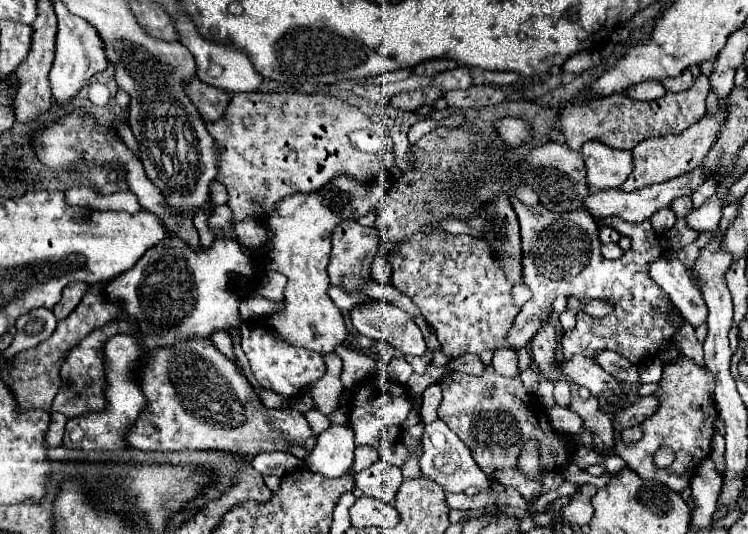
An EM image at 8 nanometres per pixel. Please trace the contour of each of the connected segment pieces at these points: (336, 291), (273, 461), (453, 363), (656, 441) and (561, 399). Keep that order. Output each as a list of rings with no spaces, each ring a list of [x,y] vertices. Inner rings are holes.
[[[331,286],[331,288],[329,288],[329,296],[331,296],[331,300],[339,306],[341,312],[351,312],[351,308],[357,308],[357,306],[367,304],[367,302],[373,300],[373,298],[367,296],[367,294],[347,294],[345,290],[341,290],[341,286],[339,286],[339,288],[337,288],[337,286]]]
[[[263,452],[253,458],[253,468],[261,472],[263,476],[275,474],[275,476],[285,476],[293,468],[297,468],[299,458],[295,458],[289,452]]]
[[[470,354],[451,359],[448,366],[452,371],[475,376],[480,376],[484,371],[484,365],[480,359]]]
[[[681,356],[673,364],[667,364],[663,368],[661,390],[657,392],[661,404],[659,404],[659,410],[641,424],[643,438],[639,442],[621,442],[621,448],[615,448],[615,454],[623,458],[627,466],[635,470],[641,478],[663,482],[671,490],[681,492],[689,484],[697,464],[701,464],[711,452],[711,442],[715,436],[713,424],[717,420],[717,408],[711,396],[713,386],[715,386],[713,374],[709,374],[707,368],[697,366],[693,360],[685,356]],[[663,444],[673,448],[675,462],[669,468],[661,470],[661,468],[655,468],[653,454]]]
[[[557,382],[553,398],[557,406],[569,406],[569,382]]]

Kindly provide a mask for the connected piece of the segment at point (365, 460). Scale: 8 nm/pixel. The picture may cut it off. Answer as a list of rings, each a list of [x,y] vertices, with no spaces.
[[[358,446],[355,458],[357,458],[357,462],[355,462],[355,472],[357,472],[371,466],[379,458],[379,454],[371,446]]]

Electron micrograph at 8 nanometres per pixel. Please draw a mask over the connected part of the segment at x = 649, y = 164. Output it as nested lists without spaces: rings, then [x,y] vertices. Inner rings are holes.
[[[719,98],[719,108],[717,108],[715,114],[707,112],[699,122],[695,122],[693,126],[683,130],[681,134],[667,134],[667,136],[647,138],[641,144],[637,144],[633,148],[635,168],[633,168],[631,176],[625,180],[625,184],[621,186],[621,190],[631,192],[631,190],[639,190],[639,188],[645,188],[645,186],[651,186],[651,184],[659,184],[659,182],[665,182],[669,178],[677,178],[677,176],[687,174],[689,170],[695,170],[697,166],[701,166],[701,162],[705,160],[709,148],[715,144],[717,134],[723,126],[727,114],[729,114],[727,98]]]

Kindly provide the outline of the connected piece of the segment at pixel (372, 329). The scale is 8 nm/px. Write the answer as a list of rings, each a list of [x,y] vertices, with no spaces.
[[[371,302],[369,306],[361,306],[361,310],[351,312],[351,322],[361,334],[385,340],[403,354],[423,356],[427,350],[419,326],[393,304]]]

